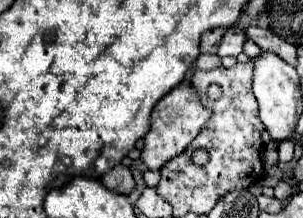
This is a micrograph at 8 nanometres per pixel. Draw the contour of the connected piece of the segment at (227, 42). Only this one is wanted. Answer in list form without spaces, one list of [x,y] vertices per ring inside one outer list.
[[[230,27],[228,33],[222,37],[222,43],[218,47],[218,55],[226,57],[226,55],[240,55],[242,47],[246,43],[246,33],[240,27]]]

